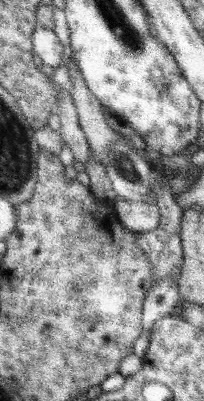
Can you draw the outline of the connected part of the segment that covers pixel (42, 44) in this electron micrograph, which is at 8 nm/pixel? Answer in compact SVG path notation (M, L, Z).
M36 26L32 34L33 53L39 65L57 70L62 63L63 46L53 30Z

